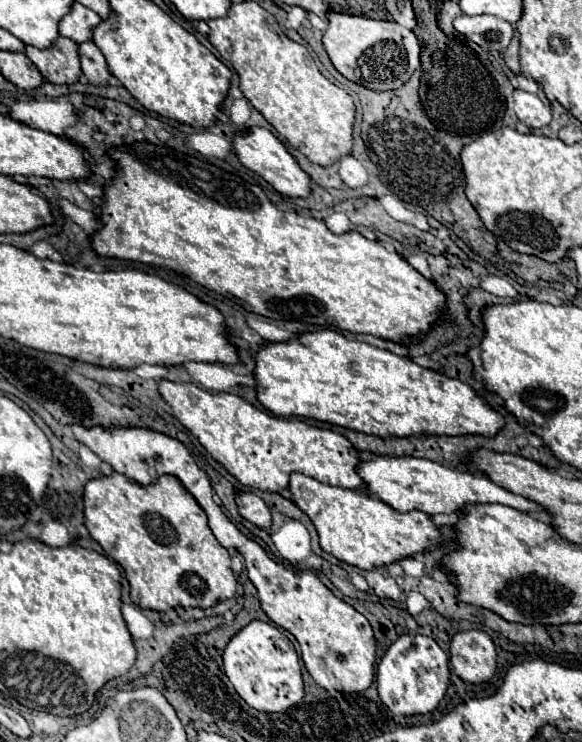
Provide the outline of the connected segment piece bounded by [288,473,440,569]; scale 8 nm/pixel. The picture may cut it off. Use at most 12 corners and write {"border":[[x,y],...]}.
{"border":[[290,473],[322,551],[374,569],[440,543],[426,513]]}

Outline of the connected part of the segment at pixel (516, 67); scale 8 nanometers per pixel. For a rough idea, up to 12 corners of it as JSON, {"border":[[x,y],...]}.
{"border":[[514,33],[504,61],[514,71],[520,73],[518,63],[518,33]]}

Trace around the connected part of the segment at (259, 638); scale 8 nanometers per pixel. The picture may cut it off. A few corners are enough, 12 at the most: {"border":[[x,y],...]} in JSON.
{"border":[[264,621],[230,639],[222,658],[250,707],[302,701],[292,641]]}

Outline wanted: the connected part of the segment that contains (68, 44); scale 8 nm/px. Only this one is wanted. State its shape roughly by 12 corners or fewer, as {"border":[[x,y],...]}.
{"border":[[68,37],[26,57],[50,83],[82,77],[78,45]]}

